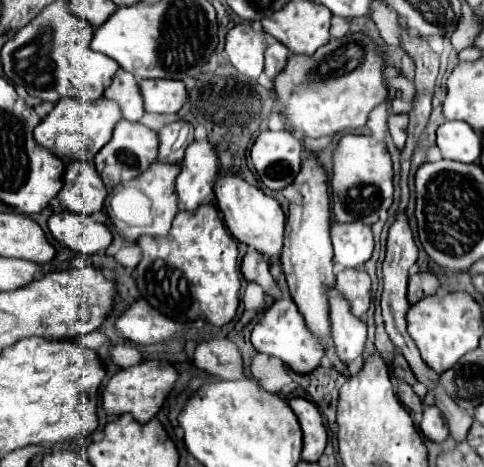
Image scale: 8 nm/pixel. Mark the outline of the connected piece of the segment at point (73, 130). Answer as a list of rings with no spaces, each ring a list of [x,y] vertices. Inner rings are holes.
[[[106,97],[92,101],[92,103],[62,99],[46,115],[46,119],[34,129],[34,137],[36,137],[38,145],[50,149],[58,157],[92,161],[94,155],[110,141],[112,131],[120,119],[122,119],[122,111],[118,109],[118,105],[114,105],[114,101],[106,101]],[[62,135],[64,135],[64,139],[62,139],[62,143],[58,143],[58,139]]]

